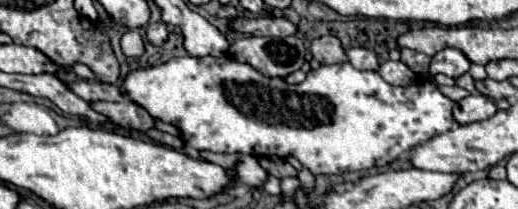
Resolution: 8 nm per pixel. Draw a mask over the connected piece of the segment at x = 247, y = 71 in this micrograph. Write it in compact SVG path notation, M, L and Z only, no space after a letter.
M185 55L185 57L169 59L167 63L157 65L157 67L137 69L137 71L127 75L127 79L123 83L123 93L127 93L131 101L135 101L143 109L147 109L151 117L157 117L157 119L161 119L165 123L175 125L179 129L181 139L185 141L185 145L193 147L199 153L201 151L213 151L213 153L249 153L249 155L255 155L255 157L269 157L269 155L287 157L287 155L293 155L293 157L297 157L301 161L301 165L305 165L315 175L339 175L339 173L349 173L349 171L387 167L389 163L397 161L399 155L411 151L413 147L429 141L431 137L435 137L439 133L449 131L451 125L453 125L451 111L455 107L455 103L451 99L447 99L427 79L419 79L413 85L407 85L407 87L393 87L393 85L385 83L377 71L359 71L351 63L337 63L337 65L321 65L317 69L311 69L303 83L289 85L285 79L269 79L269 77L261 75L259 71L255 71L253 67L249 67L247 63L237 63L231 55L221 55L221 57L189 57L189 55Z

